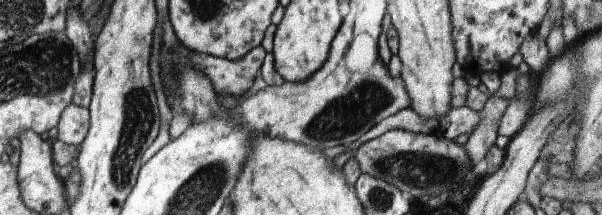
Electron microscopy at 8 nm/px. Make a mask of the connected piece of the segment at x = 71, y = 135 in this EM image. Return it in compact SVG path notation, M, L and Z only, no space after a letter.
M70 104L62 112L57 127L58 140L80 147L89 130L89 108Z

